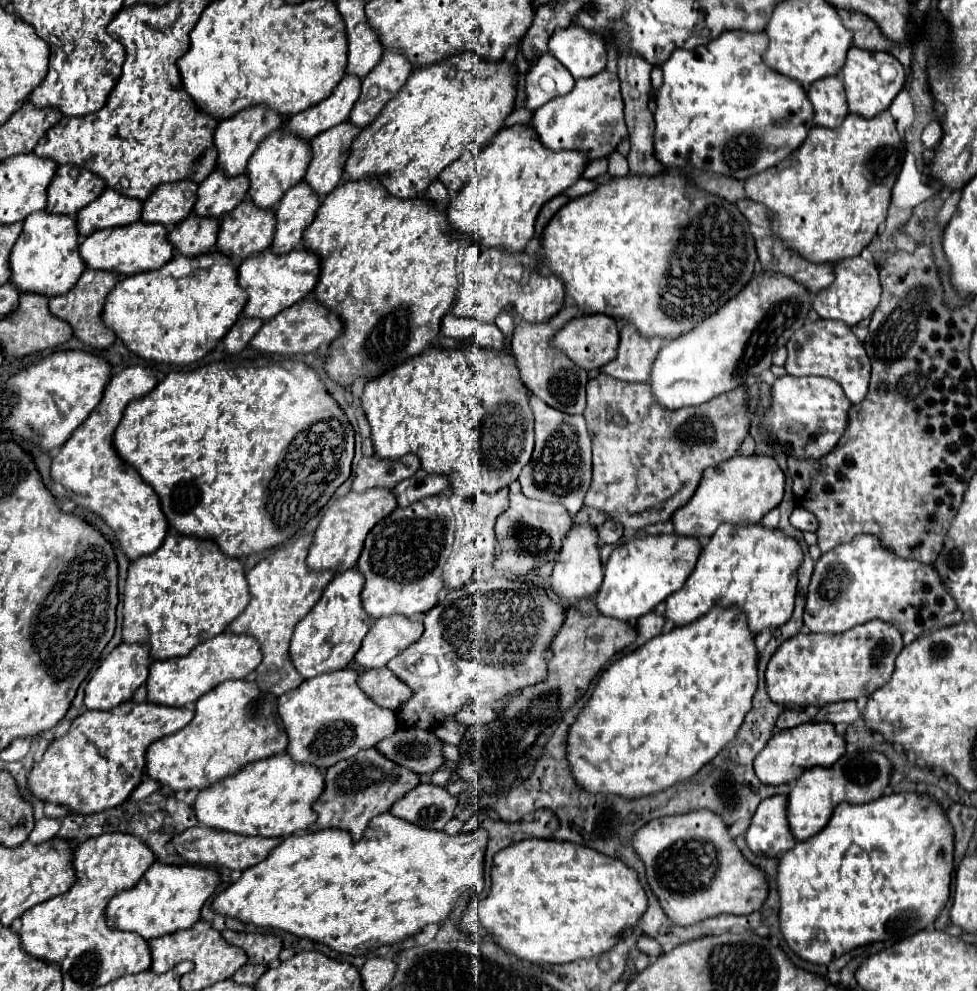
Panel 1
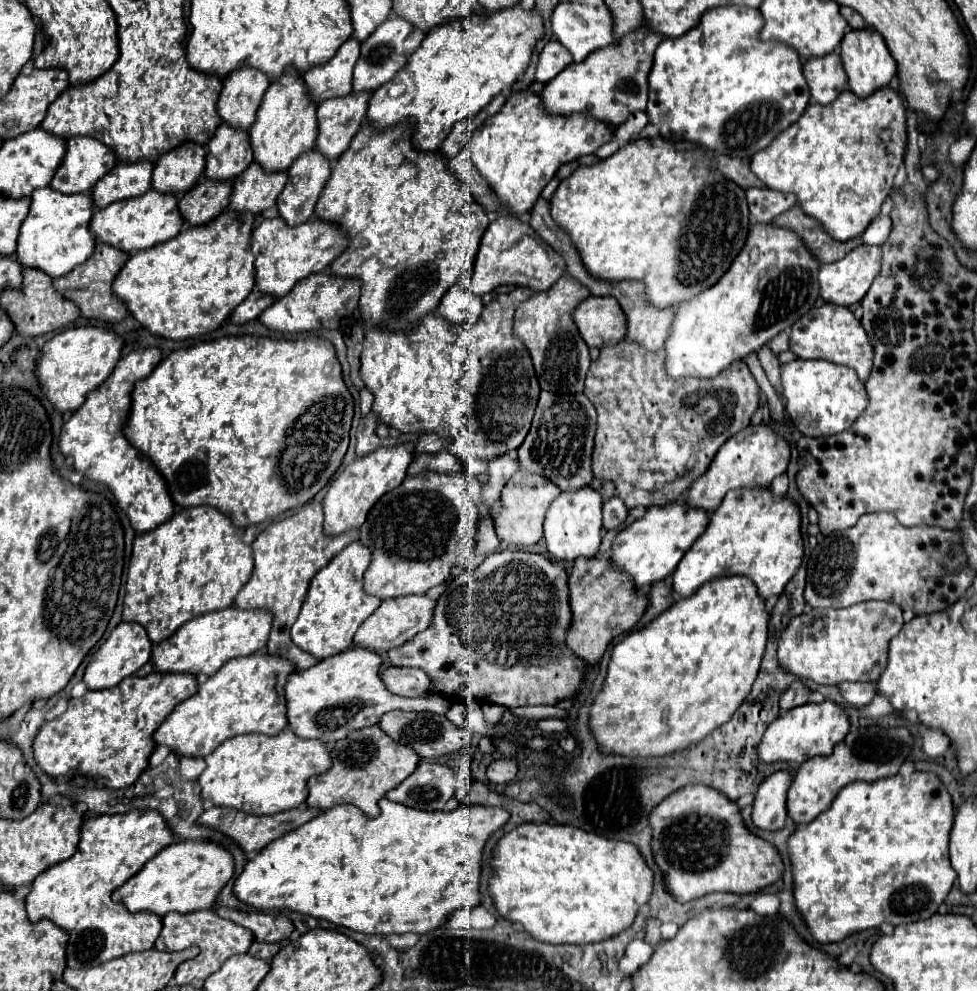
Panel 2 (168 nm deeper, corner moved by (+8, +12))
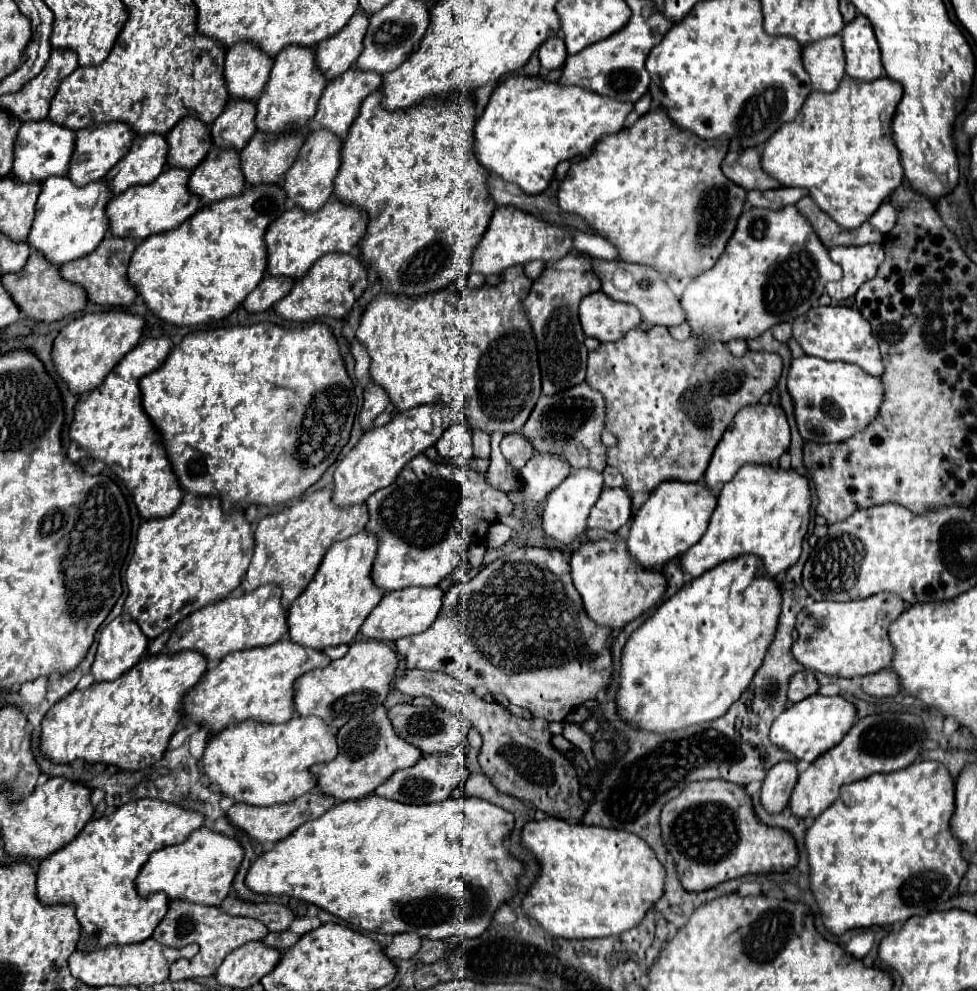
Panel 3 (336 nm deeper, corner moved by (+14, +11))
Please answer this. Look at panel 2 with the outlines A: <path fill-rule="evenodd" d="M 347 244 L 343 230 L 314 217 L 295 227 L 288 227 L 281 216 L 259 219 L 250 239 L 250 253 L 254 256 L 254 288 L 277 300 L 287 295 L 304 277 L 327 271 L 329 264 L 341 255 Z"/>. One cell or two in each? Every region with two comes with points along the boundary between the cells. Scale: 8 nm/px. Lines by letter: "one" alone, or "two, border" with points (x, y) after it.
A: one

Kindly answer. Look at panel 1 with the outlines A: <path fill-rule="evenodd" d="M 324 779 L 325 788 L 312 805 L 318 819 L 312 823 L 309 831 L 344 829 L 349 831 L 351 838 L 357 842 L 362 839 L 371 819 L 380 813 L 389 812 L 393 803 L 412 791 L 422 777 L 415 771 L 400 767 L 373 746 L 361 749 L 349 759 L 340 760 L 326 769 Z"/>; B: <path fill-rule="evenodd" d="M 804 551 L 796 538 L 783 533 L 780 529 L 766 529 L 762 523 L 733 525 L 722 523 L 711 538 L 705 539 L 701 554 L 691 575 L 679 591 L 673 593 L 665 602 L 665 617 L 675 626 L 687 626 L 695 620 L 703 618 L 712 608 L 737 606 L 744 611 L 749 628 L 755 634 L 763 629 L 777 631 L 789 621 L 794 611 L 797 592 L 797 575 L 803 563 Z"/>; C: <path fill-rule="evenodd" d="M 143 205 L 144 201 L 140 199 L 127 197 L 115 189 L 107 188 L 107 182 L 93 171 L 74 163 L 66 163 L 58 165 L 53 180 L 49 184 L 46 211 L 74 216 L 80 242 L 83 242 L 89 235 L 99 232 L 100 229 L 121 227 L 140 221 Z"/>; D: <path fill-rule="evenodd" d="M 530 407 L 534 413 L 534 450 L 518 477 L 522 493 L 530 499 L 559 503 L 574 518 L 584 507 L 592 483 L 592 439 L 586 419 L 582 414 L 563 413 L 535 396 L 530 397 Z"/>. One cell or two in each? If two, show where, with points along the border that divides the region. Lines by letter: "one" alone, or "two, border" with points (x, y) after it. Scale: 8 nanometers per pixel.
A: one
B: one
C: two, border (106, 188), (91, 200), (75, 216)
D: one

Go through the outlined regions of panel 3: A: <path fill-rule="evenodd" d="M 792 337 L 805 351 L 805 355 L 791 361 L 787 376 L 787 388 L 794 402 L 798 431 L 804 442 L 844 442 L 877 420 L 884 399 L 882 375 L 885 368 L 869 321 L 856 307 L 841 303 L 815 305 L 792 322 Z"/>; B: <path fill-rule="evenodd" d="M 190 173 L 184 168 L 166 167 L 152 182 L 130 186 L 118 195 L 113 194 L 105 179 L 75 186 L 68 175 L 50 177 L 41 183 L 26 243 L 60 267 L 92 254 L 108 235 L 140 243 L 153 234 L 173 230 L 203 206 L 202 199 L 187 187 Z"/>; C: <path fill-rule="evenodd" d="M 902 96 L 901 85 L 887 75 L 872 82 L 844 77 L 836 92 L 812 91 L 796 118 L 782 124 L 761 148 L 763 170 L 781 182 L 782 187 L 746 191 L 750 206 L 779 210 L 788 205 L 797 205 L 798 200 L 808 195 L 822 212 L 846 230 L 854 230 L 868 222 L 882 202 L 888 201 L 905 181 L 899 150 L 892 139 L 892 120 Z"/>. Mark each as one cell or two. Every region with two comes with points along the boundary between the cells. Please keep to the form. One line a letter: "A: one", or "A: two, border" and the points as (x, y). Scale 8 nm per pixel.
A: two, border (805, 355), (813, 355), (828, 360), (849, 361), (862, 367), (870, 374), (881, 376)
B: two, border (114, 195), (105, 206), (109, 223), (108, 234)
C: two, border (782, 187), (803, 187), (808, 194)

